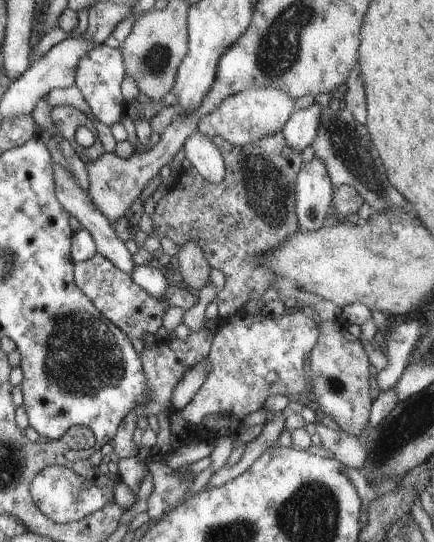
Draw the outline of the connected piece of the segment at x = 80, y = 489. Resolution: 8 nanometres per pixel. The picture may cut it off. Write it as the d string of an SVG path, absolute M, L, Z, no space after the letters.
M52 465L42 469L34 477L30 490L32 490L33 498L42 514L52 519L52 522L63 525L64 523L79 521L90 513L98 512L99 509L114 500L113 488L120 482L120 479L118 475L113 474L109 474L108 478L110 478L110 482L105 487L97 487L70 467Z

